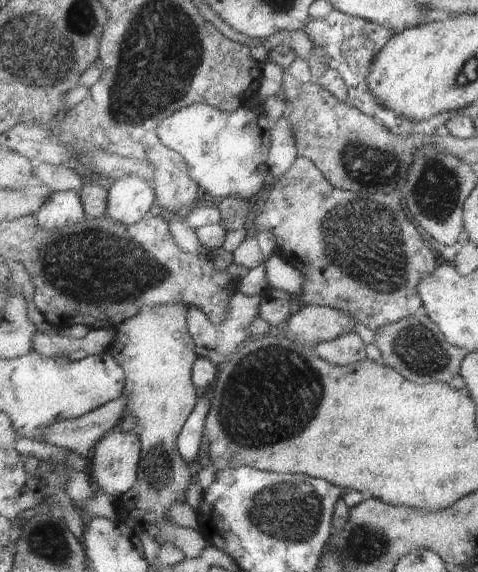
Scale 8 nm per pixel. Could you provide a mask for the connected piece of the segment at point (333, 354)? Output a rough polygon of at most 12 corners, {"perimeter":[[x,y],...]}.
{"perimeter":[[355,331],[317,344],[315,352],[345,366],[369,360]]}

